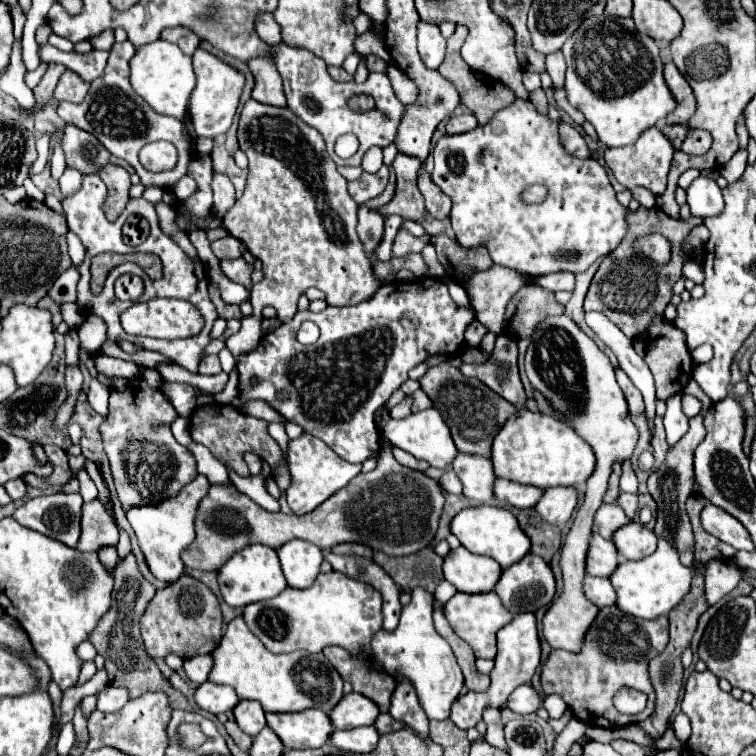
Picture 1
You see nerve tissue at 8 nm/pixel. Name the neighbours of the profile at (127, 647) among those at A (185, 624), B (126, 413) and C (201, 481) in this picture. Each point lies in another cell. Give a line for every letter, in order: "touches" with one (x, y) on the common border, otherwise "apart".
A: touches (139, 619)
B: touches (117, 495)
C: touches (142, 551)

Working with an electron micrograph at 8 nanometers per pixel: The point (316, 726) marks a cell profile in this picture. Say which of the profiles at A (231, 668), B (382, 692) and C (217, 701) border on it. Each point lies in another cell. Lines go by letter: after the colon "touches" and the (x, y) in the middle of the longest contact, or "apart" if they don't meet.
A: touches (300, 711)
B: apart
C: apart

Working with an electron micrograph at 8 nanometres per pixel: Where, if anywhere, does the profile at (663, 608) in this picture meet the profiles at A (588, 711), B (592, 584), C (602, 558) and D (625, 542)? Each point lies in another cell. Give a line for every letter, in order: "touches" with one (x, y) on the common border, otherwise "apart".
A: touches (638, 617)
B: touches (614, 589)
C: touches (615, 569)
D: touches (643, 557)

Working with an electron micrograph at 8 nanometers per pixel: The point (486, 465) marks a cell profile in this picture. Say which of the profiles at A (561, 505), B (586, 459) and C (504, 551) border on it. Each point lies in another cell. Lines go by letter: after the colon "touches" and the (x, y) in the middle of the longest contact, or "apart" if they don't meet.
A: apart
B: touches (493, 468)
C: touches (485, 503)

